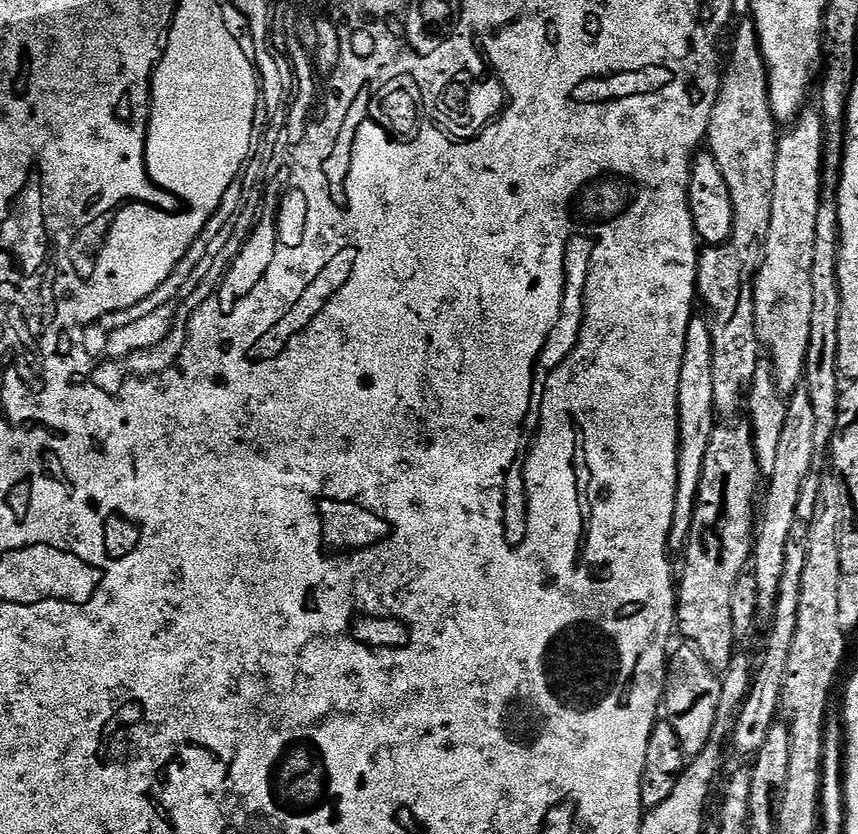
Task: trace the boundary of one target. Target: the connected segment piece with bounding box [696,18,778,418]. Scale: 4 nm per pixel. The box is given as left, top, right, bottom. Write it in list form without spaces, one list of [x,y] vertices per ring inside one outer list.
[[[748,18],[741,19],[739,23],[740,25],[737,26],[736,33],[734,33],[732,36],[732,53],[729,54],[728,64],[726,60],[726,67],[722,72],[720,93],[718,94],[718,98],[714,102],[714,110],[710,114],[710,126],[708,127],[708,134],[706,137],[707,151],[711,152],[712,157],[714,158],[714,162],[718,162],[718,170],[722,170],[722,178],[726,178],[726,186],[730,186],[730,202],[734,202],[734,230],[730,234],[730,238],[728,239],[728,241],[726,241],[726,243],[705,247],[703,251],[699,253],[698,263],[696,265],[696,291],[698,293],[699,299],[702,301],[702,304],[704,300],[705,306],[708,307],[708,309],[706,309],[706,312],[710,317],[710,323],[712,325],[712,341],[714,342],[714,406],[716,407],[717,413],[719,413],[719,415],[724,418],[735,417],[732,415],[734,415],[735,412],[739,410],[739,408],[741,411],[742,405],[746,400],[746,393],[751,385],[752,379],[754,378],[754,374],[756,373],[756,367],[758,367],[758,365],[762,363],[762,345],[760,339],[758,339],[756,336],[756,304],[752,301],[752,290],[756,282],[756,273],[760,270],[760,263],[764,261],[764,247],[766,246],[768,235],[770,234],[770,214],[772,213],[772,211],[770,210],[770,202],[772,201],[772,195],[774,194],[774,162],[776,161],[776,146],[778,143],[778,125],[776,123],[776,119],[774,118],[774,114],[772,113],[772,107],[770,106],[770,94],[768,93],[768,67],[764,65],[764,59],[762,58],[762,54],[760,53],[760,39],[758,38],[758,34],[756,33],[756,26],[752,23],[751,19]]]

